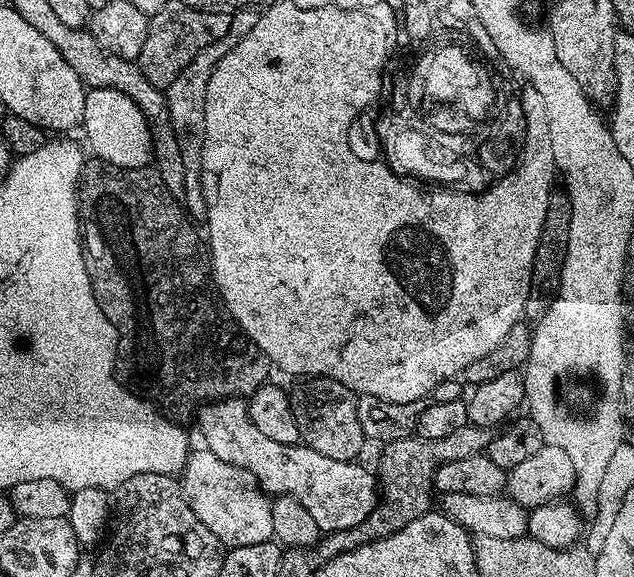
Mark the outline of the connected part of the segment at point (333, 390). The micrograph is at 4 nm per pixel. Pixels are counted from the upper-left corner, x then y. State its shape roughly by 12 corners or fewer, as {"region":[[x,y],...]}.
{"region":[[313,376],[289,394],[301,442],[356,461],[356,393]]}

